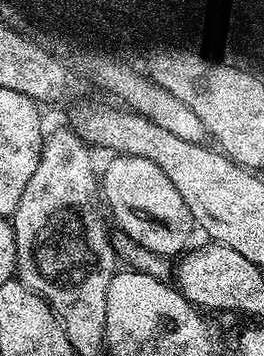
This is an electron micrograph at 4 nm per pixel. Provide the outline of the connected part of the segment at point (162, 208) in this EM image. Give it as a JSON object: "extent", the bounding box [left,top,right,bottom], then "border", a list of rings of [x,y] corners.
{"extent":[102,153,194,259],"border":[[[125,153],[111,159],[113,161],[102,169],[102,197],[114,225],[116,220],[115,228],[134,239],[134,243],[163,257],[172,259],[183,254],[189,248],[194,222],[190,207],[186,207],[182,195],[178,195],[178,187],[174,187],[162,167],[150,159]]]}

